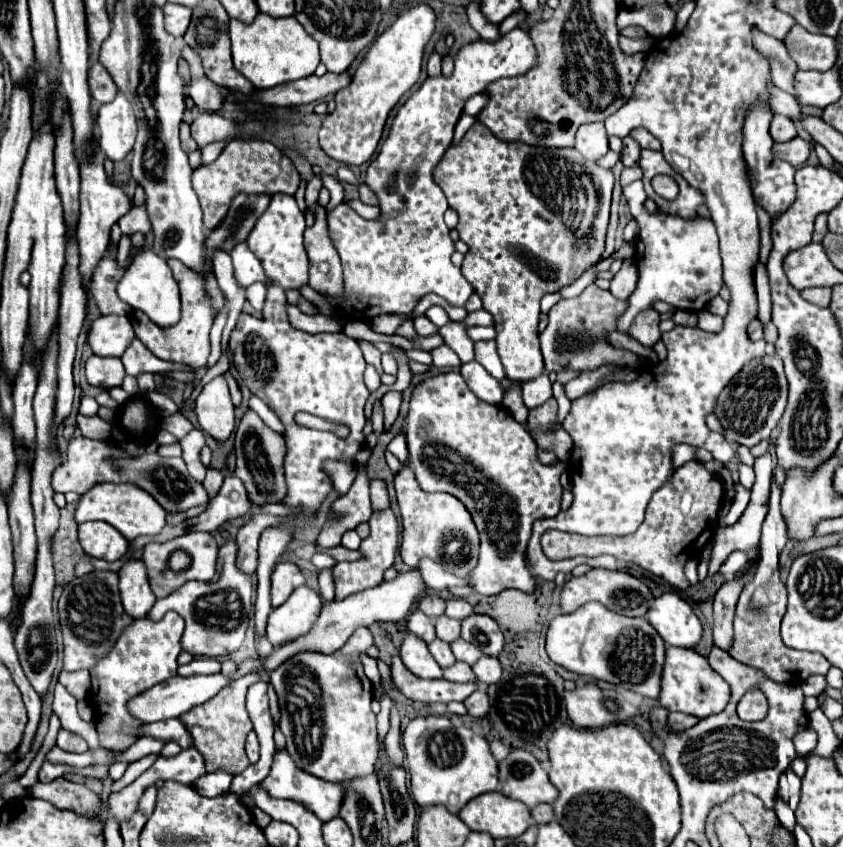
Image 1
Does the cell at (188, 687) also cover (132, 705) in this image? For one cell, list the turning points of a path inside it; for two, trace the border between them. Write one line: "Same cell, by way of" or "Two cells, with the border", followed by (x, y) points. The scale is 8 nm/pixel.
Same cell, by way of (164, 706)

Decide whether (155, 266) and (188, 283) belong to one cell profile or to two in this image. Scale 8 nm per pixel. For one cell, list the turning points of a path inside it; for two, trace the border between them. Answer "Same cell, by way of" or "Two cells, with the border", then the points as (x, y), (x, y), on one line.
Two cells, with the border (134, 310), (142, 310), (157, 326), (169, 327), (180, 322), (180, 290), (178, 282), (169, 268), (168, 261)

